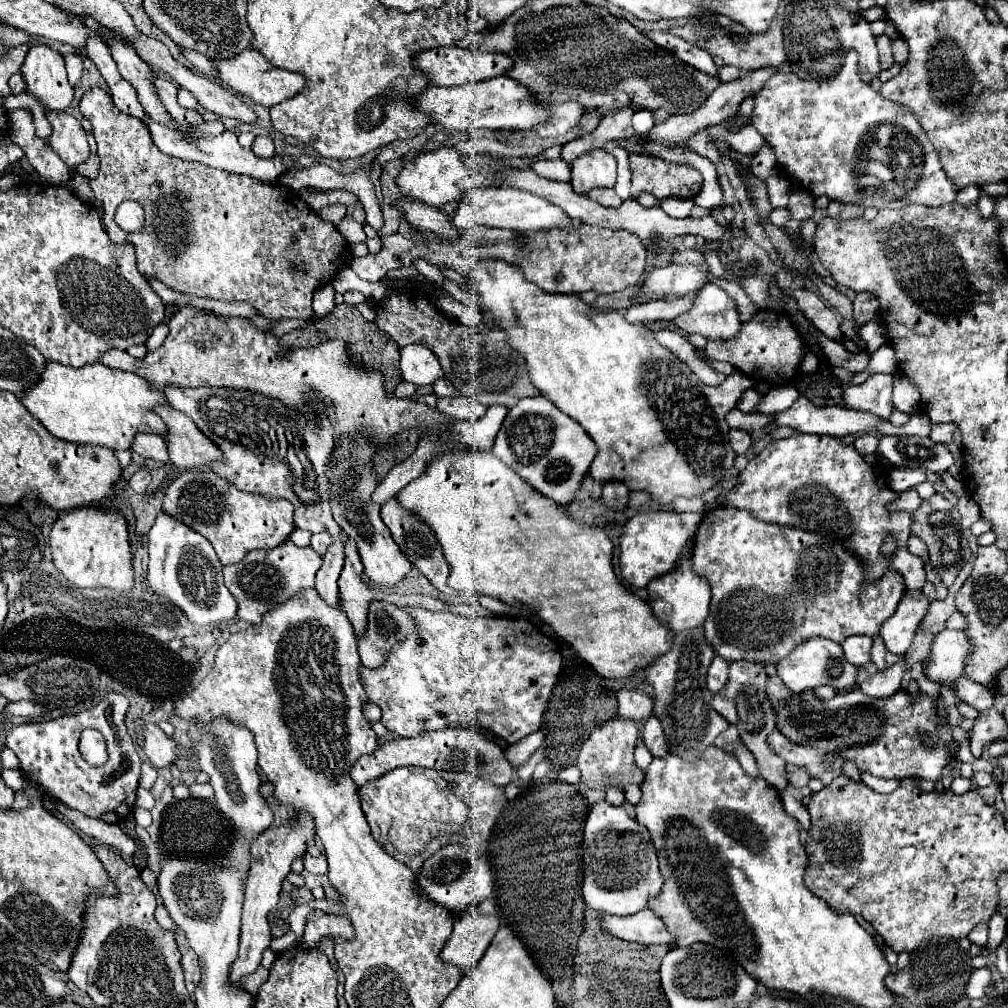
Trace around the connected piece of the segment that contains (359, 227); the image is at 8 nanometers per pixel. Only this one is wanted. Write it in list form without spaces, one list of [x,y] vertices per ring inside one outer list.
[[[345,218],[337,230],[341,232],[341,236],[345,236],[345,240],[349,240],[349,244],[355,244],[355,242],[365,242],[365,232],[363,232],[363,224],[355,222],[355,220],[349,220]]]

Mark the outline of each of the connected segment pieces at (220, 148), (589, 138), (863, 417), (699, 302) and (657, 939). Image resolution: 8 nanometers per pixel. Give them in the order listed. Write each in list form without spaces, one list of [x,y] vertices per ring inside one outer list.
[[[147,120],[147,128],[151,132],[151,138],[155,142],[155,146],[167,154],[167,156],[173,156],[173,158],[181,158],[181,160],[197,160],[201,164],[207,164],[211,168],[219,168],[219,170],[227,170],[227,172],[233,172],[233,174],[243,174],[243,176],[251,176],[255,180],[265,180],[267,184],[275,182],[277,176],[281,176],[283,172],[287,172],[289,168],[293,168],[297,162],[295,158],[291,158],[289,154],[275,154],[273,158],[259,158],[255,156],[251,150],[247,148],[241,148],[239,142],[237,142],[237,136],[233,132],[223,132],[211,140],[191,140],[187,134],[181,134],[173,128],[167,128],[163,124],[157,124],[155,120]]]
[[[621,108],[609,116],[605,116],[599,126],[591,132],[585,134],[577,140],[571,140],[563,146],[561,150],[561,158],[571,164],[575,160],[575,156],[581,156],[583,152],[591,152],[595,148],[603,148],[605,142],[609,140],[619,140],[623,136],[631,136],[631,116],[637,112],[639,108]]]
[[[805,396],[797,398],[795,404],[773,416],[773,426],[789,426],[801,434],[869,434],[879,422],[871,412],[857,412],[841,406],[815,406]]]
[[[715,284],[701,288],[691,310],[679,314],[675,324],[687,334],[701,334],[707,340],[731,340],[741,330],[737,306]]]
[[[643,908],[633,916],[609,916],[601,914],[601,930],[619,940],[639,942],[639,944],[675,944],[675,938],[667,932],[663,920],[651,912],[651,908]]]

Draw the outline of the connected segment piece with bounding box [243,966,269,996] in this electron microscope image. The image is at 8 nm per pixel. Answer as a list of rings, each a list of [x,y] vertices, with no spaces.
[[[259,966],[257,972],[249,974],[249,976],[243,980],[243,982],[245,982],[245,990],[247,990],[251,996],[257,996],[257,992],[259,992],[259,988],[265,984],[267,976],[269,976],[269,970],[263,968],[263,966]]]

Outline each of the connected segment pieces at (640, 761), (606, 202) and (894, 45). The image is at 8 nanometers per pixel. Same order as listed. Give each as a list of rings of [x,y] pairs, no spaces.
[[[639,744],[639,746],[635,748],[635,764],[637,764],[637,768],[641,768],[641,770],[645,772],[645,768],[649,768],[651,760],[653,760],[651,752],[649,752],[643,744]]]
[[[603,188],[603,190],[591,190],[591,192],[587,192],[585,194],[587,198],[591,198],[591,200],[595,200],[595,202],[599,202],[599,204],[603,204],[603,206],[611,206],[611,208],[619,208],[619,204],[623,202],[617,194],[615,194],[615,190],[607,190],[607,188]]]
[[[895,38],[891,40],[891,50],[893,50],[893,58],[897,64],[905,64],[907,62],[907,44],[903,38]]]

